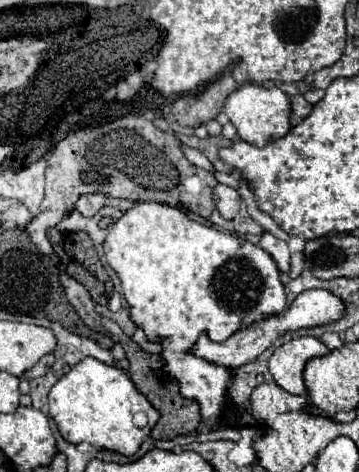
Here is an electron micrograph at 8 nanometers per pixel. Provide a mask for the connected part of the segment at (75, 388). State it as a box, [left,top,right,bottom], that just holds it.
[48,358,160,456]

